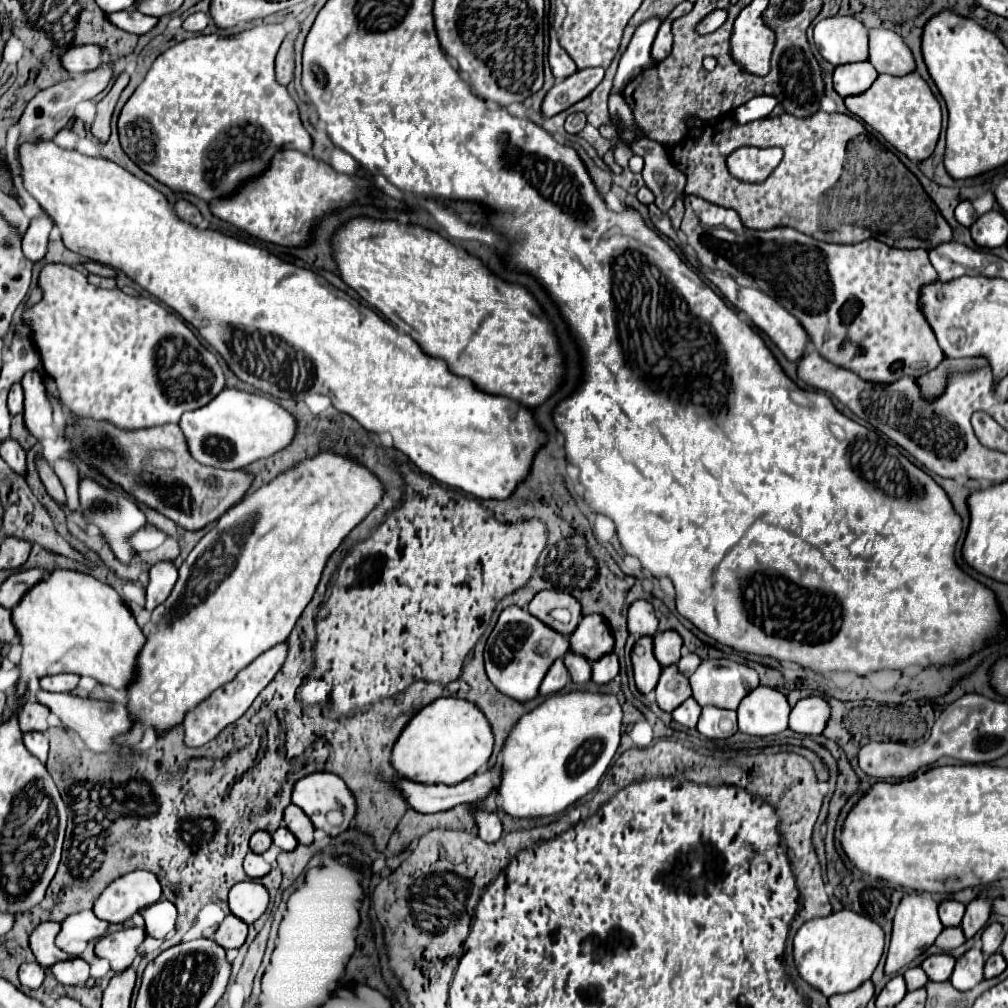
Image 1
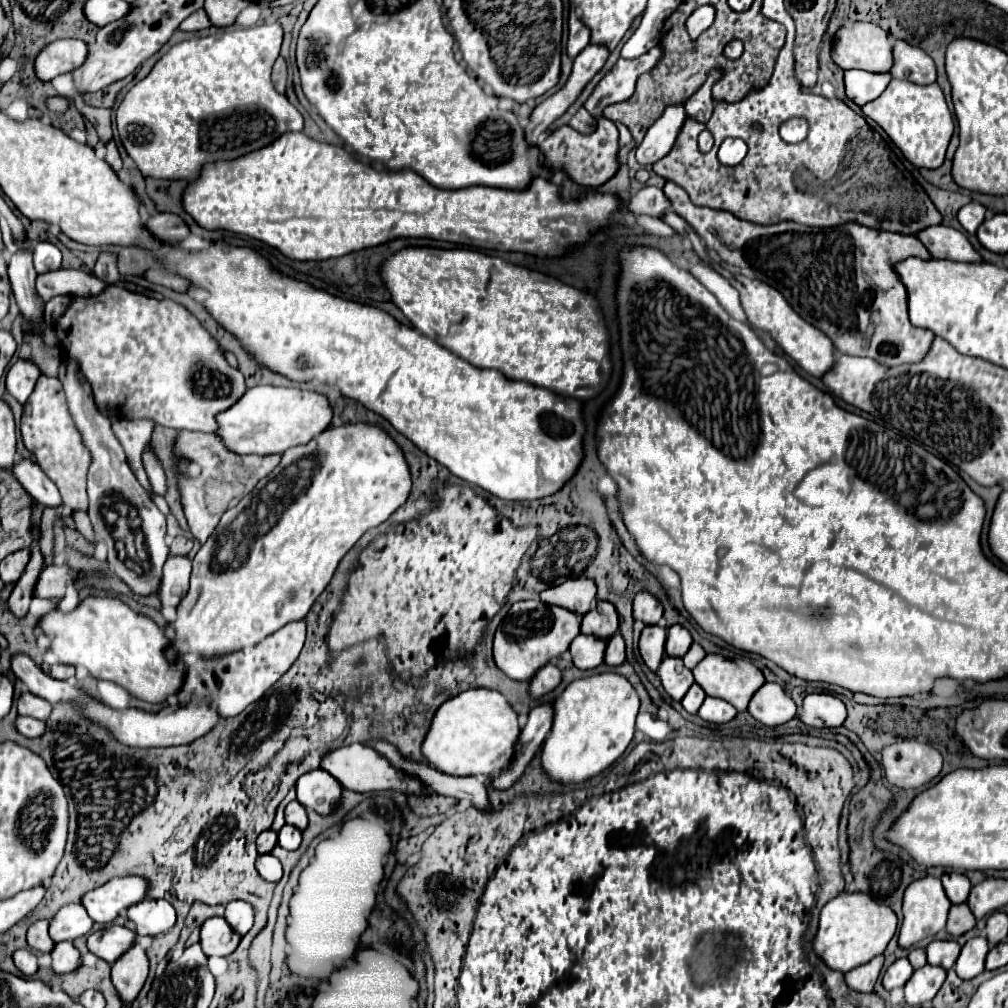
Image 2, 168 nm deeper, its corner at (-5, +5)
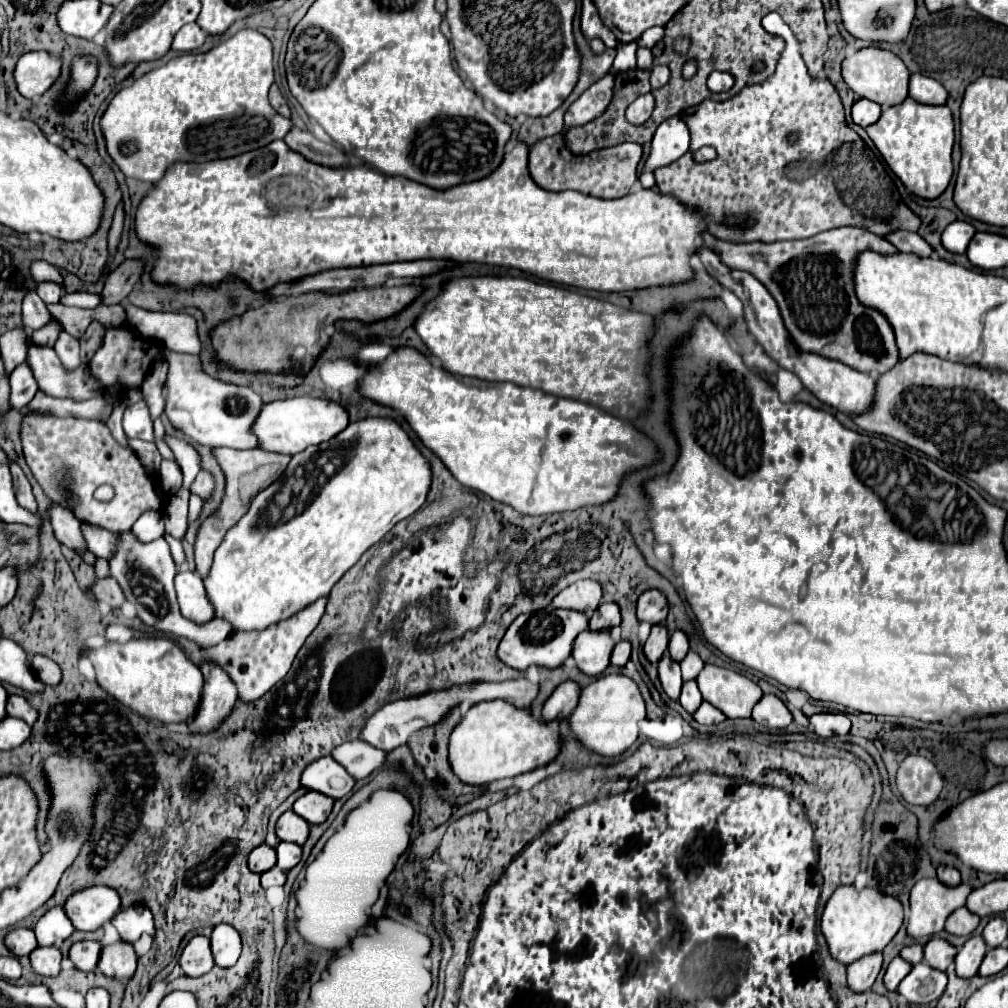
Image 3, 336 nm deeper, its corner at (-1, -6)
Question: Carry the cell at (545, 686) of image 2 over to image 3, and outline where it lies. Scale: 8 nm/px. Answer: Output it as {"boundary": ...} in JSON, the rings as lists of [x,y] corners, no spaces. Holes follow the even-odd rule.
{"boundary":[[[516,678],[516,680],[504,680],[504,682],[468,682],[468,684],[456,684],[450,686],[448,690],[434,690],[434,692],[426,692],[420,696],[408,696],[396,702],[390,702],[386,706],[382,706],[378,712],[374,712],[372,716],[368,716],[362,732],[360,732],[360,740],[380,748],[380,750],[392,750],[400,744],[406,744],[406,740],[418,732],[420,728],[426,726],[436,726],[440,724],[454,708],[458,708],[460,704],[468,702],[470,706],[482,702],[482,700],[508,700],[514,706],[522,706],[528,708],[532,704],[532,700],[538,694],[538,684],[526,680],[526,678]]]}

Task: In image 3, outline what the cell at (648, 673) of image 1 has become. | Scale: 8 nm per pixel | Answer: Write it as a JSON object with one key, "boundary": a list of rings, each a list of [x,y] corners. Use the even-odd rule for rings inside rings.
{"boundary":[[[654,624],[652,632],[644,644],[644,654],[650,662],[658,662],[660,656],[664,654],[664,650],[668,648],[668,640],[670,640],[670,632],[666,626],[662,624]]]}

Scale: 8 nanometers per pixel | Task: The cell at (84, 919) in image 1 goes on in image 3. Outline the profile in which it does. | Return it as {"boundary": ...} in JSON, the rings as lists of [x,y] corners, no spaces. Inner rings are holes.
{"boundary":[[[60,906],[50,908],[34,926],[38,946],[60,946],[72,932],[74,926]]]}

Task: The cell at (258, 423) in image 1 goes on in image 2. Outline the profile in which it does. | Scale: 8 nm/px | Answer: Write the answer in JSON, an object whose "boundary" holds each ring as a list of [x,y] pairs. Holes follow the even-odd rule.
{"boundary":[[[252,387],[226,411],[216,415],[216,435],[226,449],[236,455],[272,455],[290,447],[304,445],[320,435],[332,419],[332,409],[324,395],[306,389],[286,387]]]}

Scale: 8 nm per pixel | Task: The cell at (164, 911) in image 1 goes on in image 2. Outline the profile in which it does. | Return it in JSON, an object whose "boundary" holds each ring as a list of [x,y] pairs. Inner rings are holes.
{"boundary":[[[144,899],[128,909],[128,919],[136,923],[138,935],[160,935],[174,927],[176,909],[166,899]]]}

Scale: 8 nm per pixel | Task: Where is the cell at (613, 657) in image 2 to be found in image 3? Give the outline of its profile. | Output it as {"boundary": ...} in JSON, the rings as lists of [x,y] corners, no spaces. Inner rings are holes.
{"boundary":[[[620,640],[620,642],[614,646],[614,652],[612,652],[610,662],[612,662],[614,666],[622,668],[622,666],[628,662],[630,654],[632,654],[632,644],[630,644],[628,640]]]}

